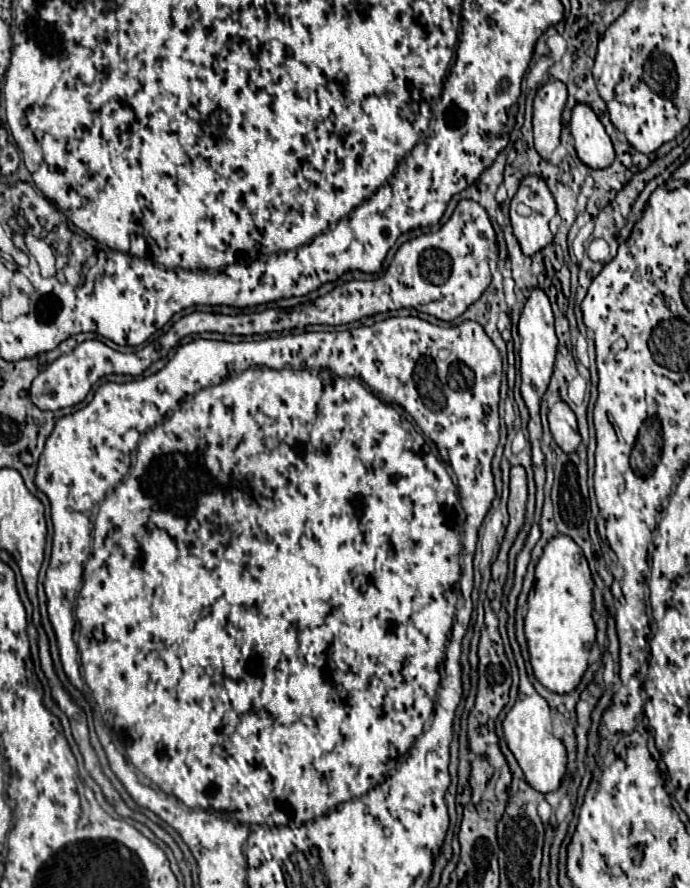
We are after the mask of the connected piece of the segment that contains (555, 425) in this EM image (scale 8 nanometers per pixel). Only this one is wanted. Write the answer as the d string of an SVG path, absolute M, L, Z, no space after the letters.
M555 403L549 409L549 427L551 427L555 443L565 453L575 453L577 451L577 447L581 443L581 435L577 431L575 413L565 403Z

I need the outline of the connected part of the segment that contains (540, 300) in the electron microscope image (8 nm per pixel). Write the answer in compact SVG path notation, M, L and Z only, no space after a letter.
M535 287L535 291L531 291L529 299L525 301L525 307L523 307L521 319L519 319L519 335L521 335L521 349L519 349L519 357L521 357L521 395L525 399L529 415L531 415L529 439L531 439L531 447L533 447L535 483L545 483L545 455L543 455L543 451L539 447L541 435L543 435L541 419L539 419L539 403L541 403L541 397L545 395L547 387L549 387L549 379L551 379L553 363L555 363L555 355L557 355L557 335L555 335L555 329L553 329L553 315L545 291L539 291Z

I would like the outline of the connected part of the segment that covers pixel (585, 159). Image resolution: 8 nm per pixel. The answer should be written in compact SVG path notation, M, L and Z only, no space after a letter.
M583 103L575 105L571 117L571 135L581 163L585 163L591 169L605 169L613 163L613 143L597 115L591 111L591 107Z

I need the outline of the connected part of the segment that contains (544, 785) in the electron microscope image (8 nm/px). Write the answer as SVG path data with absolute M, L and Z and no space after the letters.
M525 673L521 677L517 703L511 707L511 711L507 713L507 717L503 721L503 731L505 731L505 741L511 749L511 753L515 755L515 759L519 761L519 765L527 777L527 783L539 793L557 791L565 777L567 751L565 751L565 745L551 731L551 709L549 709L547 701L533 689L533 685Z

